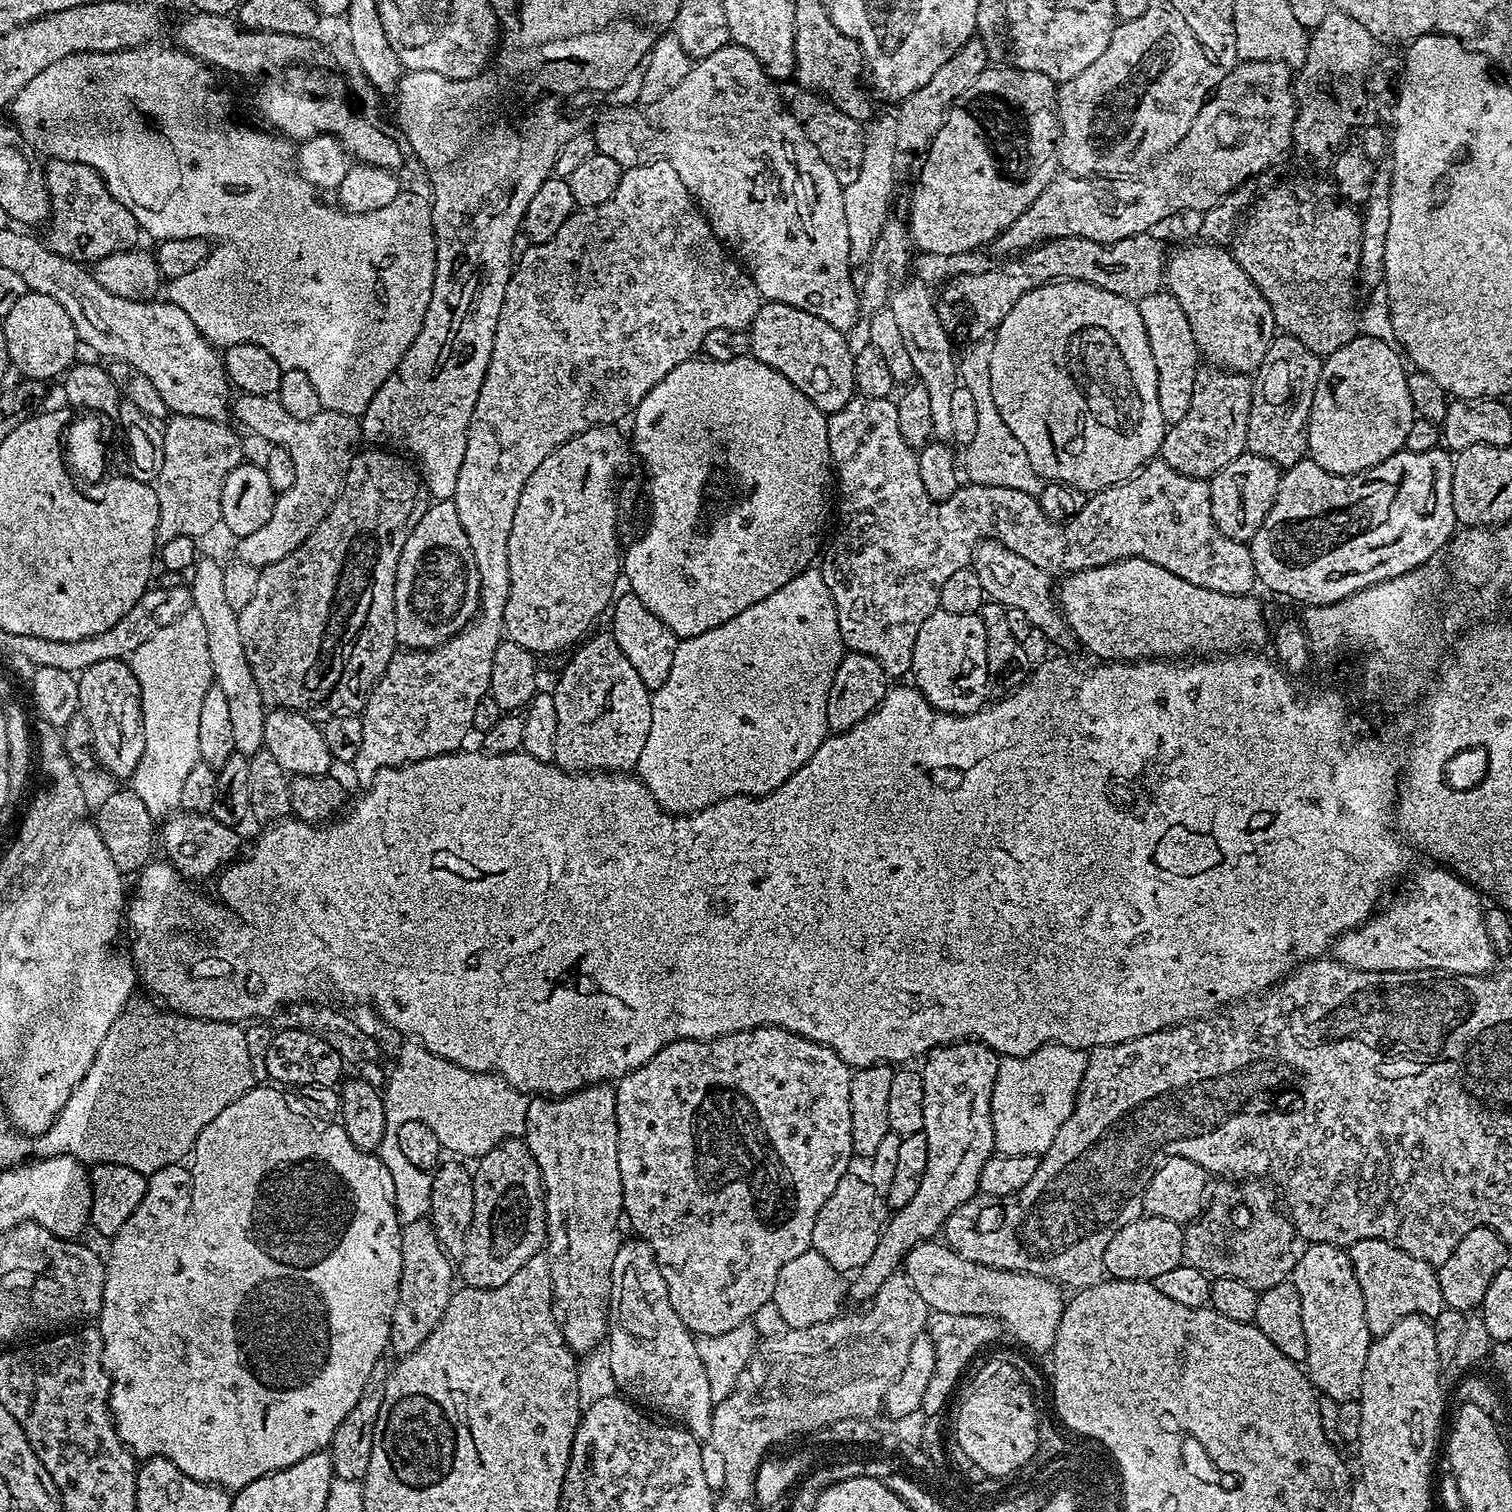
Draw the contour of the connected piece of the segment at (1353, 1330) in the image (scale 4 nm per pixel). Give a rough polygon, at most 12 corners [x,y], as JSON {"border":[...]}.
{"border":[[1308,1244],[1302,1298],[1306,1375],[1355,1400],[1374,1337],[1347,1251]]}

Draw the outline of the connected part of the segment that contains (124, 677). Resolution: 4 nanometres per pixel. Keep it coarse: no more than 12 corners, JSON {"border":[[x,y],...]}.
{"border":[[127,659],[78,676],[96,763],[130,778],[145,747]]}

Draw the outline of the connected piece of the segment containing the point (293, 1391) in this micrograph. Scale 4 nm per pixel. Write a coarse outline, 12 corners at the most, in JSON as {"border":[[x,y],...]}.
{"border":[[279,1087],[111,1237],[108,1409],[244,1488],[389,1347],[394,1182]]}

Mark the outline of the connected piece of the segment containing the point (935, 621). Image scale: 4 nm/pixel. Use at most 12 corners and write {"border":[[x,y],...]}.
{"border":[[932,612],[910,680],[968,716],[990,689],[979,615]]}

